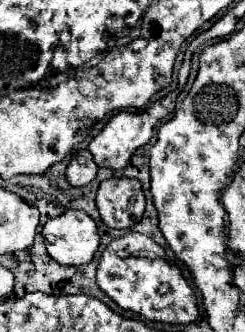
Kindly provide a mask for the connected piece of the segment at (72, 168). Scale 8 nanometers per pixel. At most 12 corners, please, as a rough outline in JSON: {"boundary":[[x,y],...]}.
{"boundary":[[91,152],[71,158],[65,176],[71,186],[87,186],[99,166]]}

